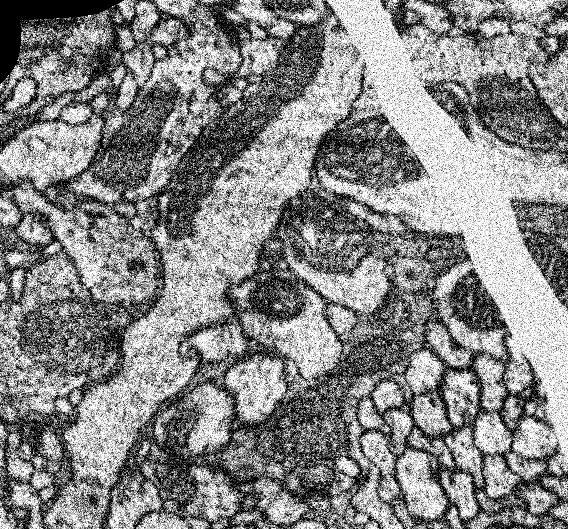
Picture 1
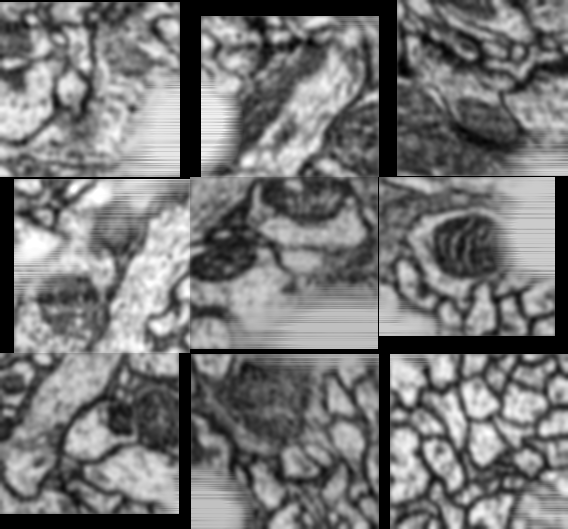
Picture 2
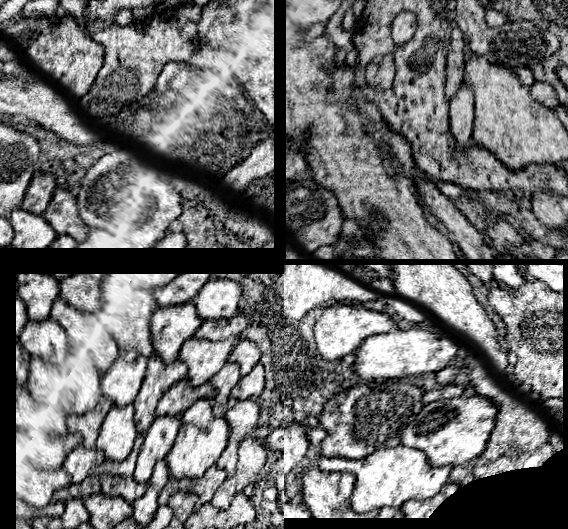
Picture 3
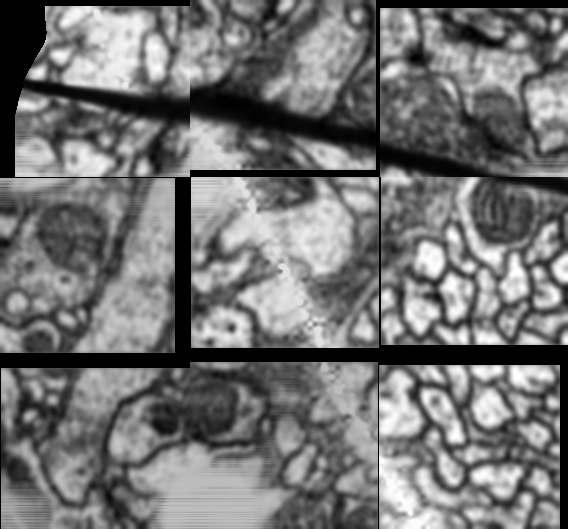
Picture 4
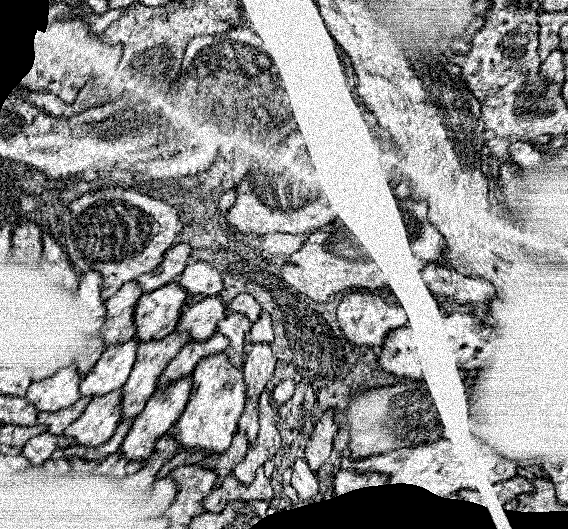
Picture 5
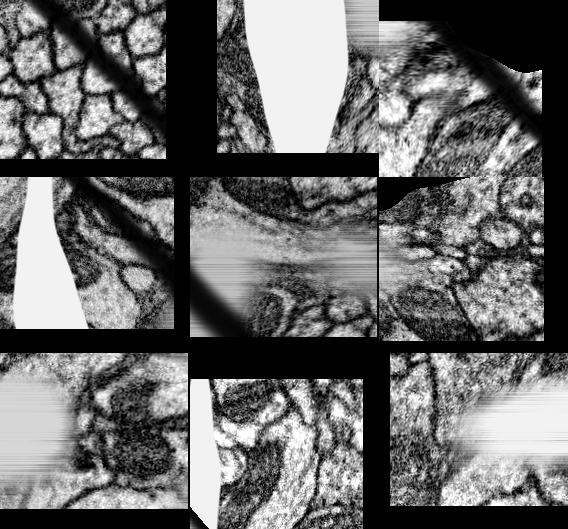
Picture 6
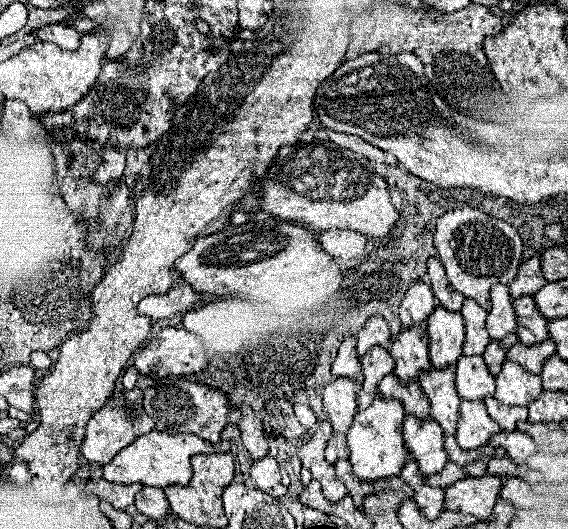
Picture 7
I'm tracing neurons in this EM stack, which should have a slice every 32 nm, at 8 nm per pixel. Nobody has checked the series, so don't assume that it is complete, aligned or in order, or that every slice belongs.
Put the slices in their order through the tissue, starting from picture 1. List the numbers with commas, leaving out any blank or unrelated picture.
1, 6, 7, 5, 2, 4, 3

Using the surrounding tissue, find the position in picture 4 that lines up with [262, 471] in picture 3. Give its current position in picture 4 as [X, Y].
[338, 441]

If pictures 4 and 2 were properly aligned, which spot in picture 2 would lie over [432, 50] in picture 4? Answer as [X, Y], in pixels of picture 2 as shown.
[418, 65]

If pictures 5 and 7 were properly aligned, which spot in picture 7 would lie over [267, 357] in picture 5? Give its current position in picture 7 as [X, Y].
[332, 391]

